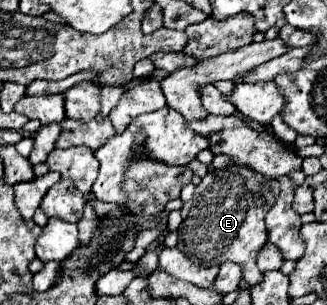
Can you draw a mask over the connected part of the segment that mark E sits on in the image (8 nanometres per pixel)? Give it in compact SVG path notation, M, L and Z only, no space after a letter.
M226 163L220 169L210 171L196 187L194 199L182 207L182 223L178 227L178 249L198 265L220 265L234 261L242 267L244 279L250 285L262 281L262 271L256 265L258 251L268 243L264 217L276 203L280 185L262 173L250 171L250 167Z

